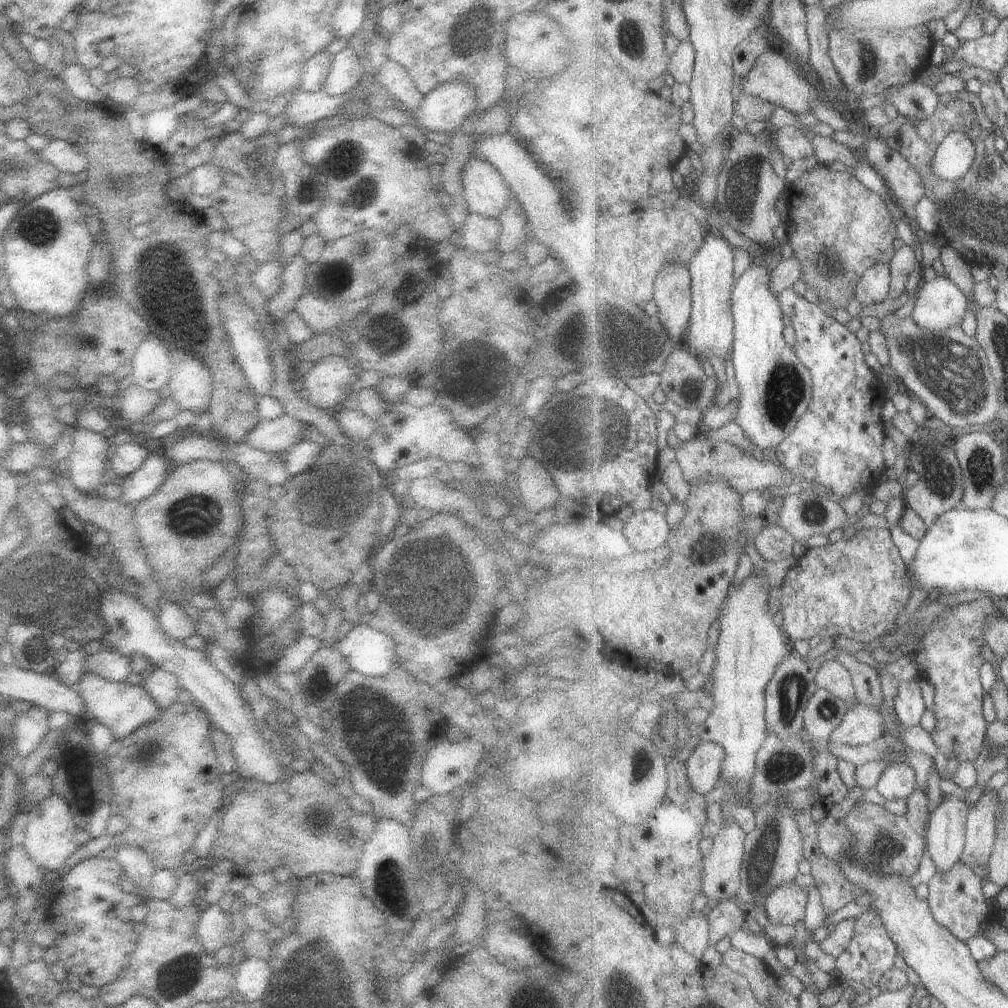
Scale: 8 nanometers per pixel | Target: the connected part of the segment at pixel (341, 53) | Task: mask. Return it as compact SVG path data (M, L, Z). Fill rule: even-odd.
M355 46L338 50L338 54L334 56L332 70L324 84L325 92L328 94L330 92L346 92L358 84L358 80L362 76L362 62L356 54L358 51Z

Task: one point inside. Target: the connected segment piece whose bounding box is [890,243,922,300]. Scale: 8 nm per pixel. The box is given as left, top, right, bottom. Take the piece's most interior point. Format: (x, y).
(905, 262)

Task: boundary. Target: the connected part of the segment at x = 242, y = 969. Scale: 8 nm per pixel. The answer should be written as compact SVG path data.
M247 957L246 961L239 964L235 992L248 1003L260 1000L266 994L271 977L272 972L268 961Z

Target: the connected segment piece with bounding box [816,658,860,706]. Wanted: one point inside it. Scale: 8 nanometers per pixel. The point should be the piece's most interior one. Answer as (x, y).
(834, 676)

